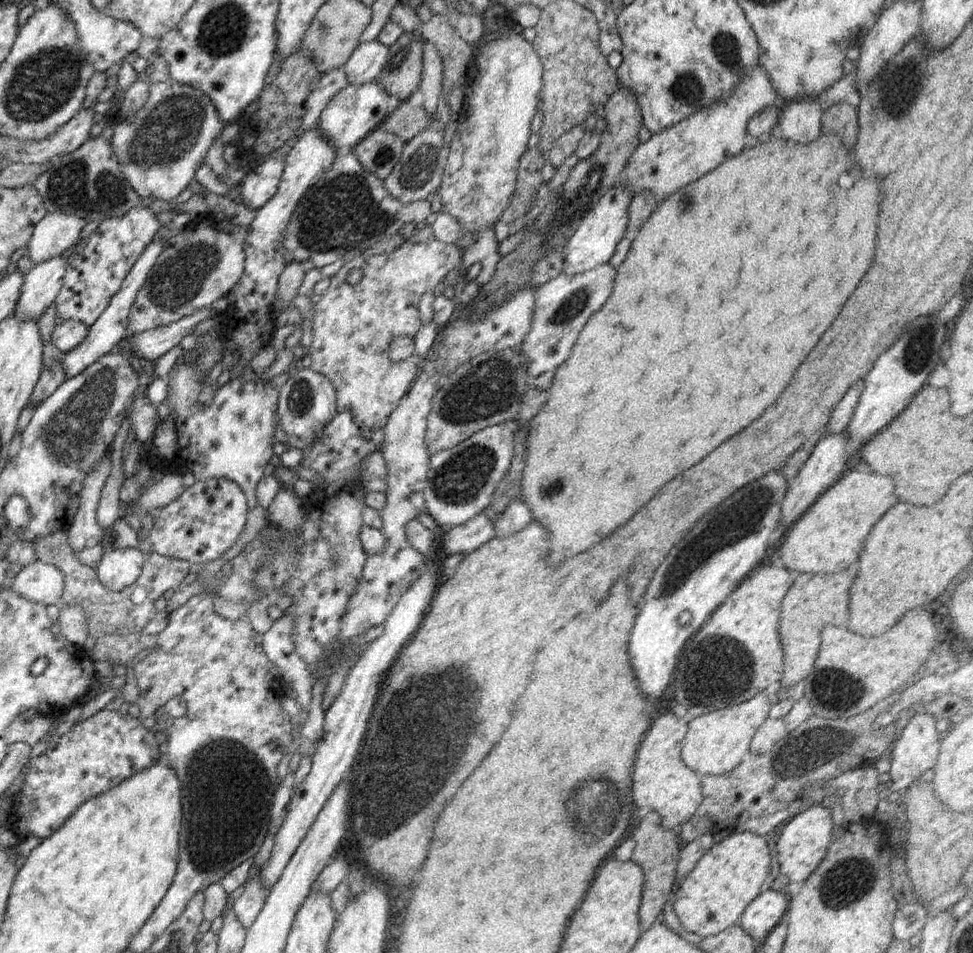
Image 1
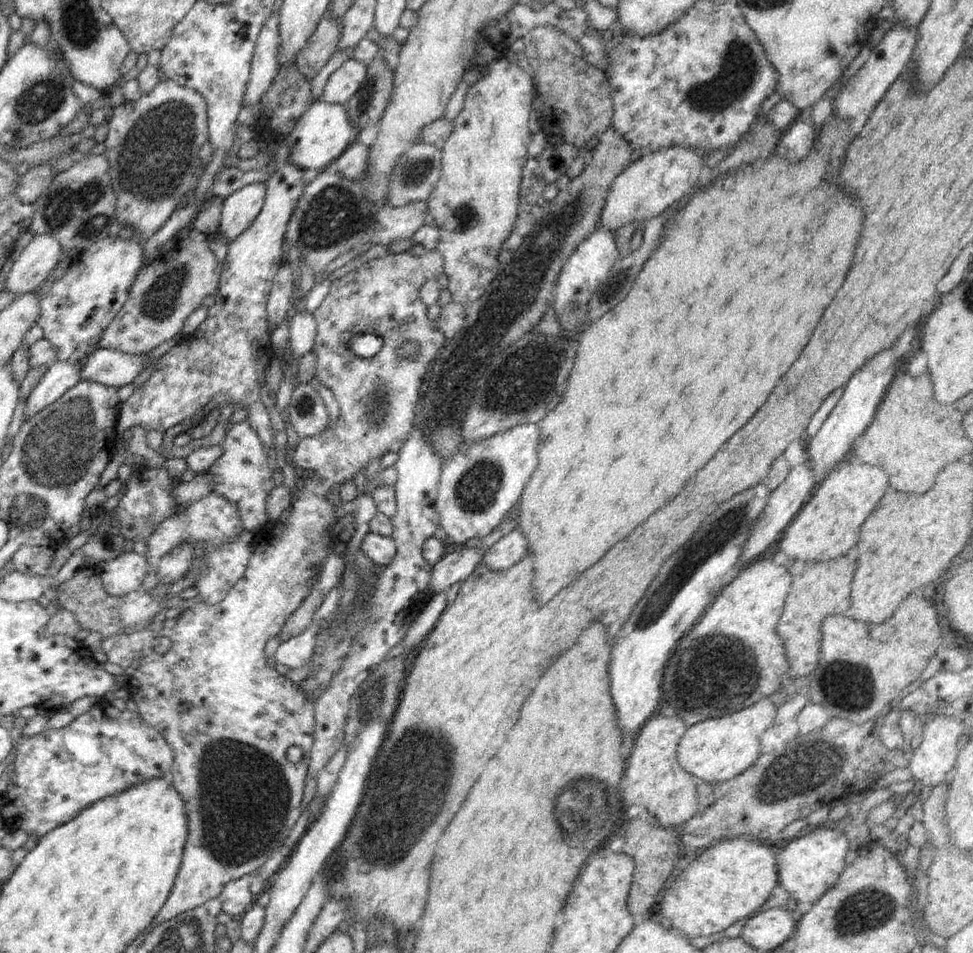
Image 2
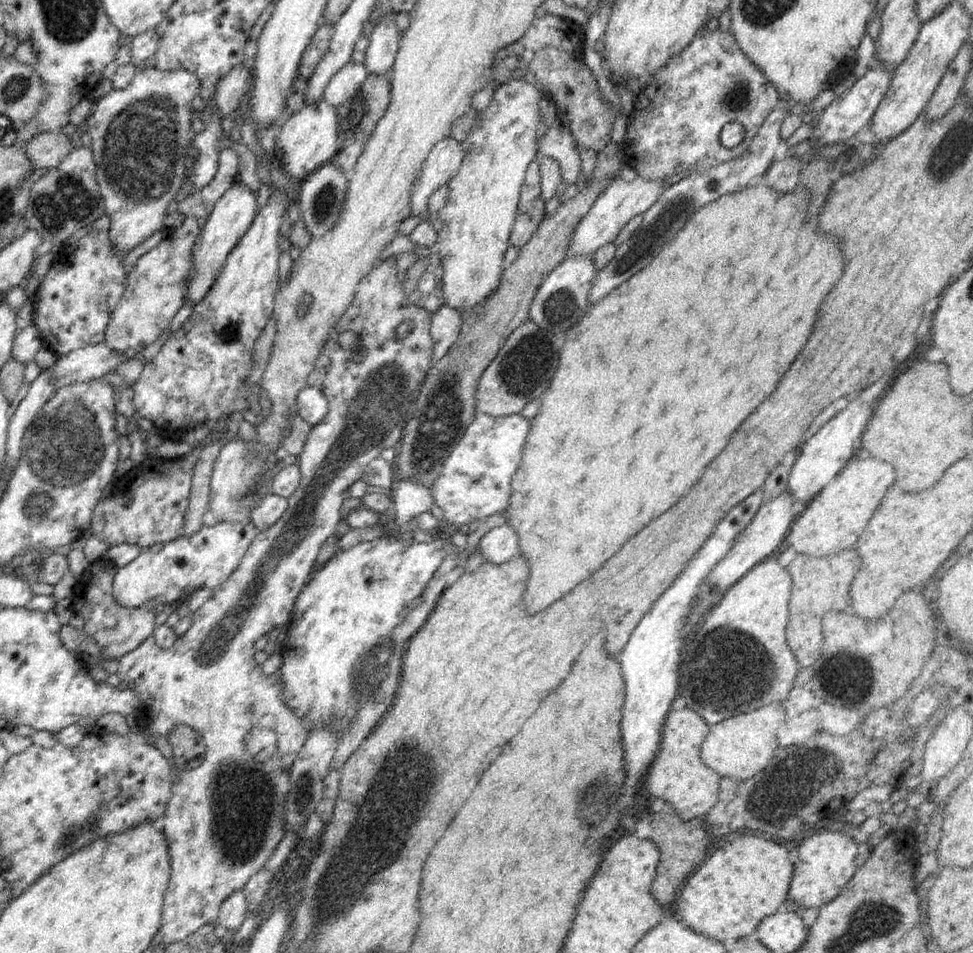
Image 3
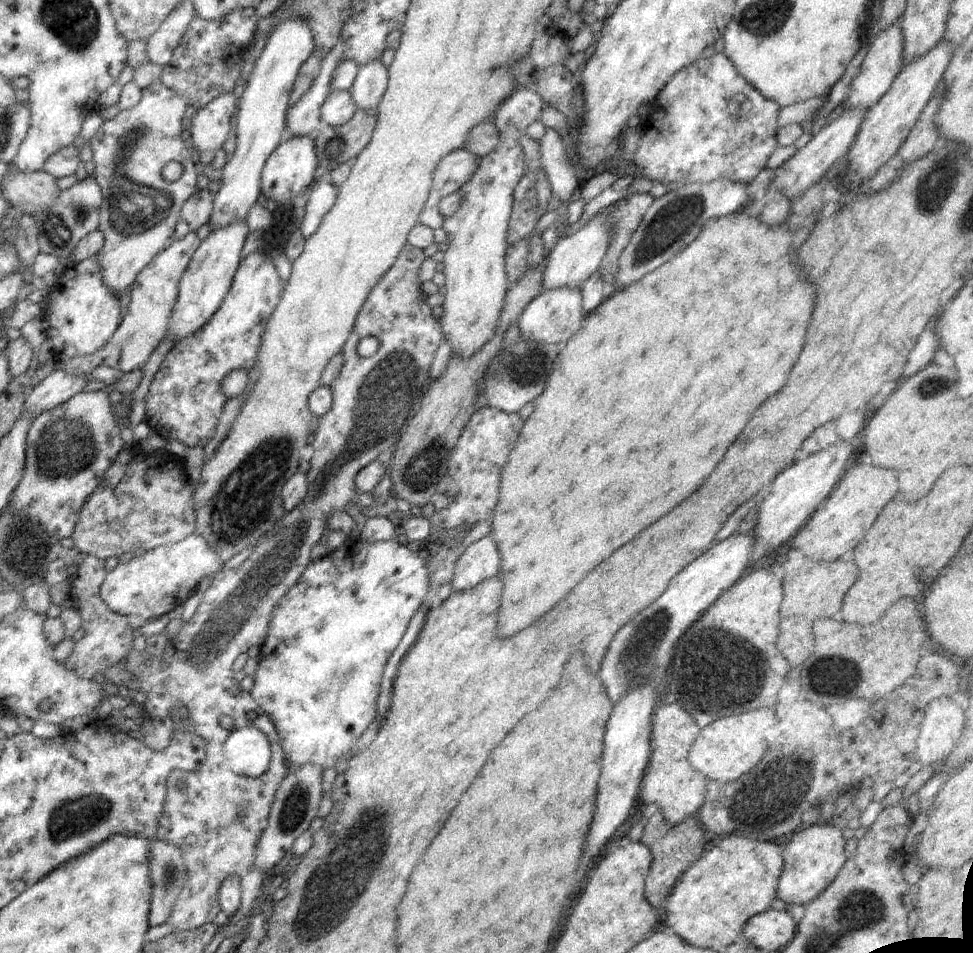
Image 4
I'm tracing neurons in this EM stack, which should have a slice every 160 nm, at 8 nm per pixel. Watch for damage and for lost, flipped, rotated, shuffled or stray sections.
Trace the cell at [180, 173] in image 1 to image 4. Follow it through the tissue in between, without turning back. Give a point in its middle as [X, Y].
[139, 209]

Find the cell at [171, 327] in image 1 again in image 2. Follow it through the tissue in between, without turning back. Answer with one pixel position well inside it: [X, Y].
[108, 368]

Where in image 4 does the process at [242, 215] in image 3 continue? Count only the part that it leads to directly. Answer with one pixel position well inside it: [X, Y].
[204, 286]

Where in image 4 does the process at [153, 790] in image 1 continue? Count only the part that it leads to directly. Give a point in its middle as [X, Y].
[64, 950]

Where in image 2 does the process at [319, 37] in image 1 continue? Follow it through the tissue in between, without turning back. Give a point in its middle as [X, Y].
[324, 43]

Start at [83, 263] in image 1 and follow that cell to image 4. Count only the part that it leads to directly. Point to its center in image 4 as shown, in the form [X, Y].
[81, 316]

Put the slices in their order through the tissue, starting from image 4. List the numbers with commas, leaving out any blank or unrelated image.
4, 3, 2, 1

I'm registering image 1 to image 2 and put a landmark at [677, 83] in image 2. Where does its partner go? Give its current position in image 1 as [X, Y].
[674, 79]

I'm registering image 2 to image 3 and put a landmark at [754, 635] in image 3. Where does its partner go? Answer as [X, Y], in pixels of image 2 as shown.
[744, 638]

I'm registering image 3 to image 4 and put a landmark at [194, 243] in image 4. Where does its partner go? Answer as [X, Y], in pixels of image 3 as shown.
[188, 237]

